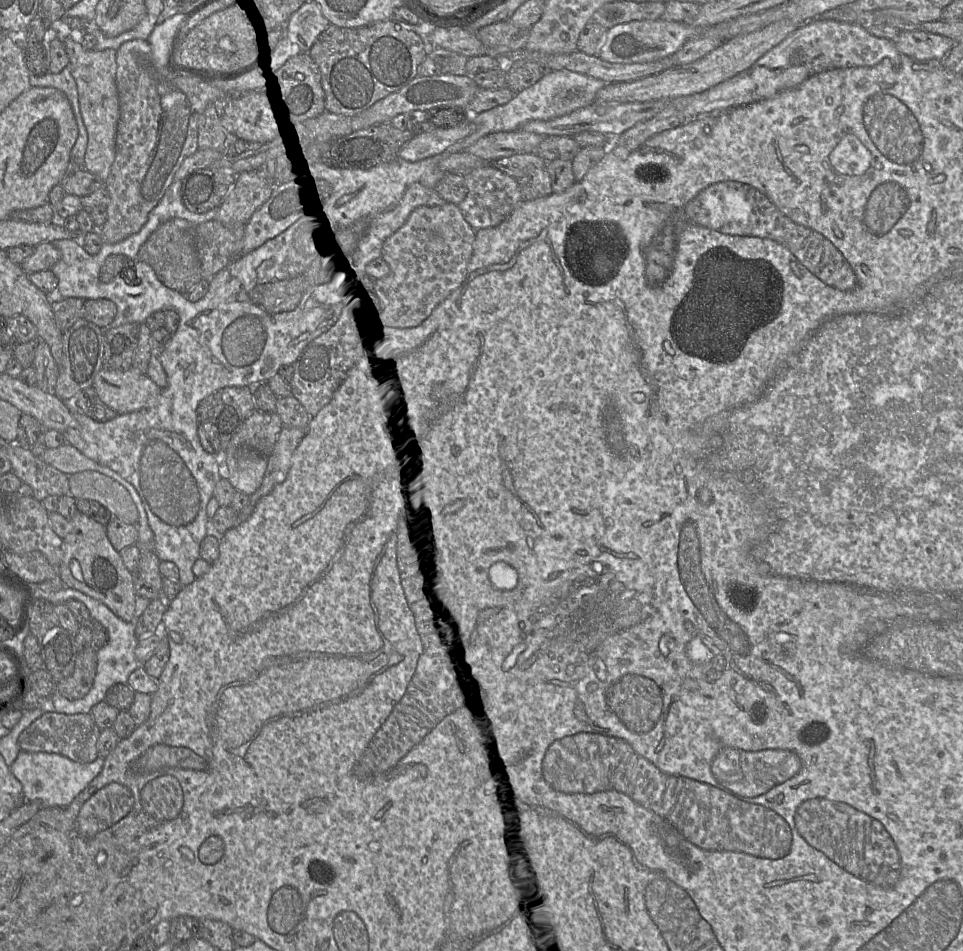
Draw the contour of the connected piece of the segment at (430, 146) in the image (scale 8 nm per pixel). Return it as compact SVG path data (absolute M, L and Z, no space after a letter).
M469 119L449 128L433 128L414 135L398 151L397 157L409 162L417 162L443 153L450 145L465 138L474 131Z

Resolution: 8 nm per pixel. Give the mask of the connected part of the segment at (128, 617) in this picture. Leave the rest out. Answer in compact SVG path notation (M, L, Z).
M79 511L71 518L71 531L62 539L58 574L64 586L78 590L106 605L125 622L135 623L136 593L133 574L110 543L106 527Z

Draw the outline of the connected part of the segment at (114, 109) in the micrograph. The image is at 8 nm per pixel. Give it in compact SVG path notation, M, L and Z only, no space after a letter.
M55 33L64 43L69 57L70 71L75 79L80 112L88 134L84 168L106 182L116 154L116 133L120 115L116 88L116 50L86 50L77 35Z

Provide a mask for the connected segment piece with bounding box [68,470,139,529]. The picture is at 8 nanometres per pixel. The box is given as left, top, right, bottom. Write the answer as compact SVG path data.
M86 470L69 475L71 495L77 499L93 500L105 507L111 517L134 525L137 529L139 513L127 489L98 471Z

